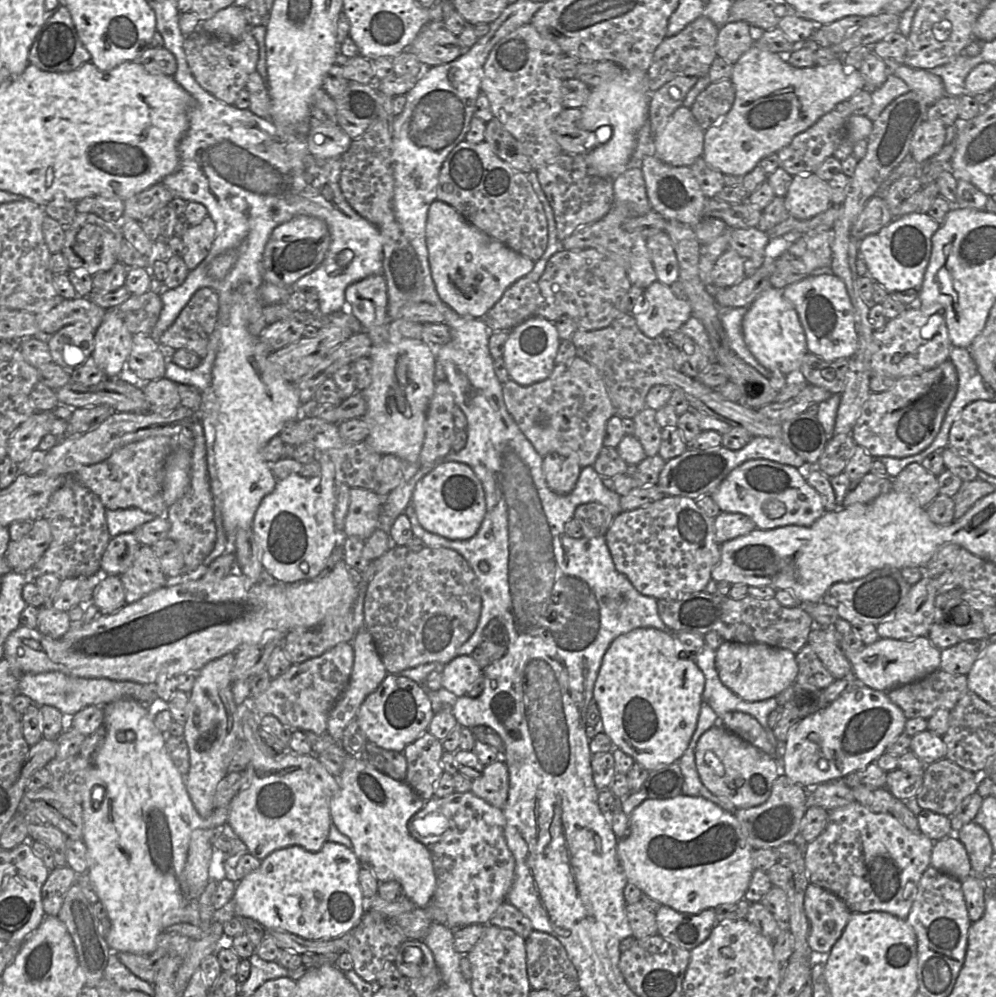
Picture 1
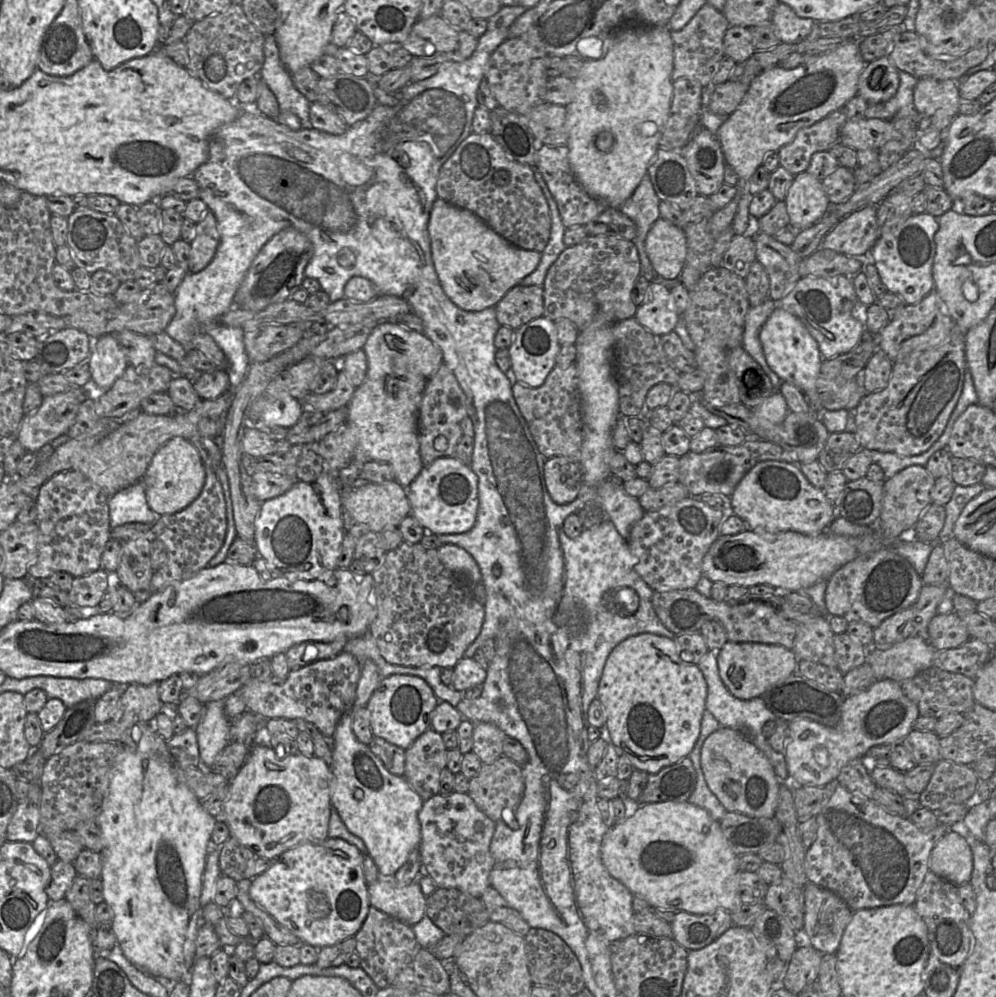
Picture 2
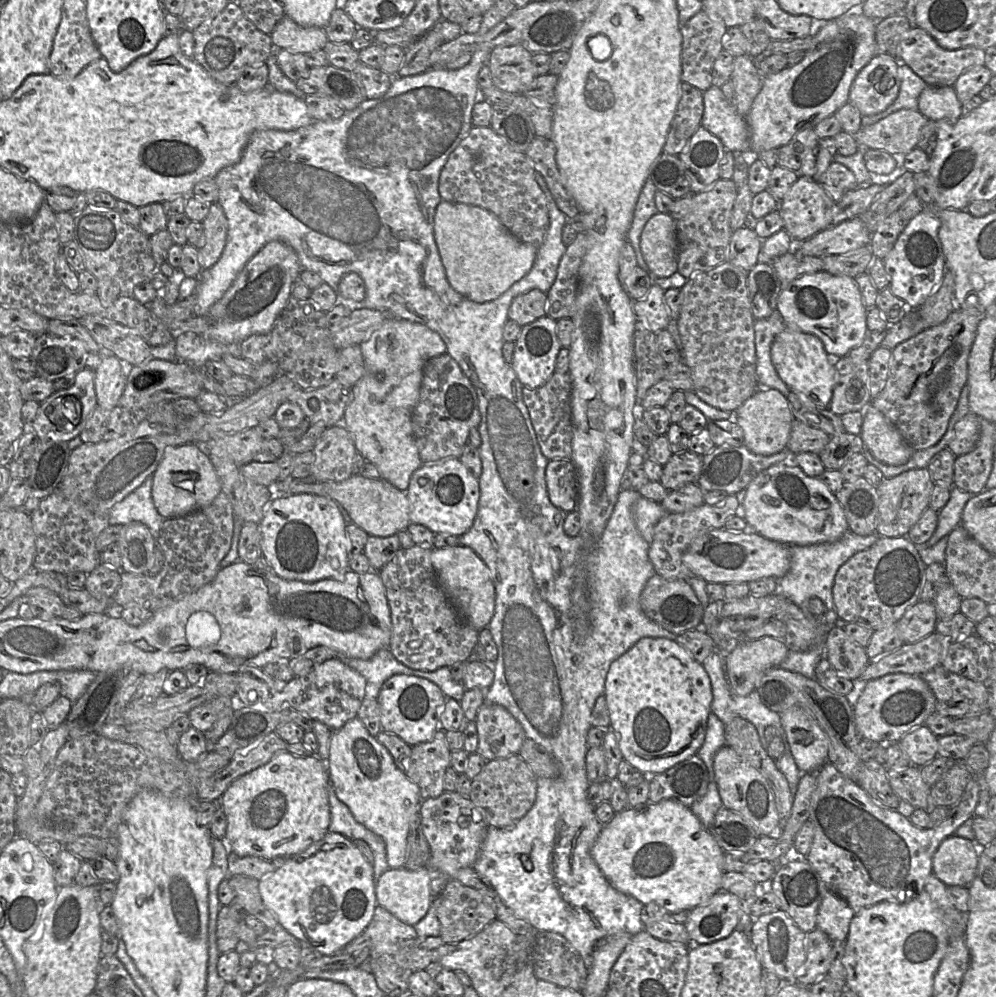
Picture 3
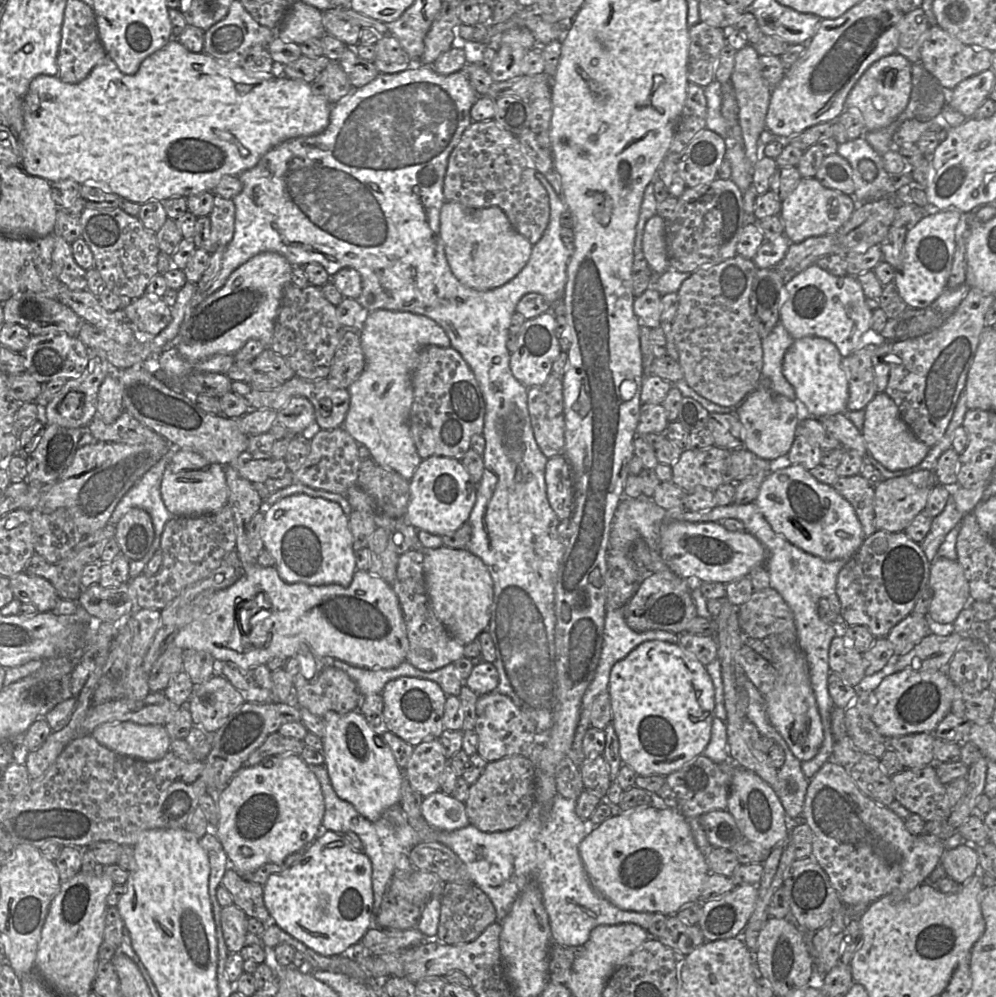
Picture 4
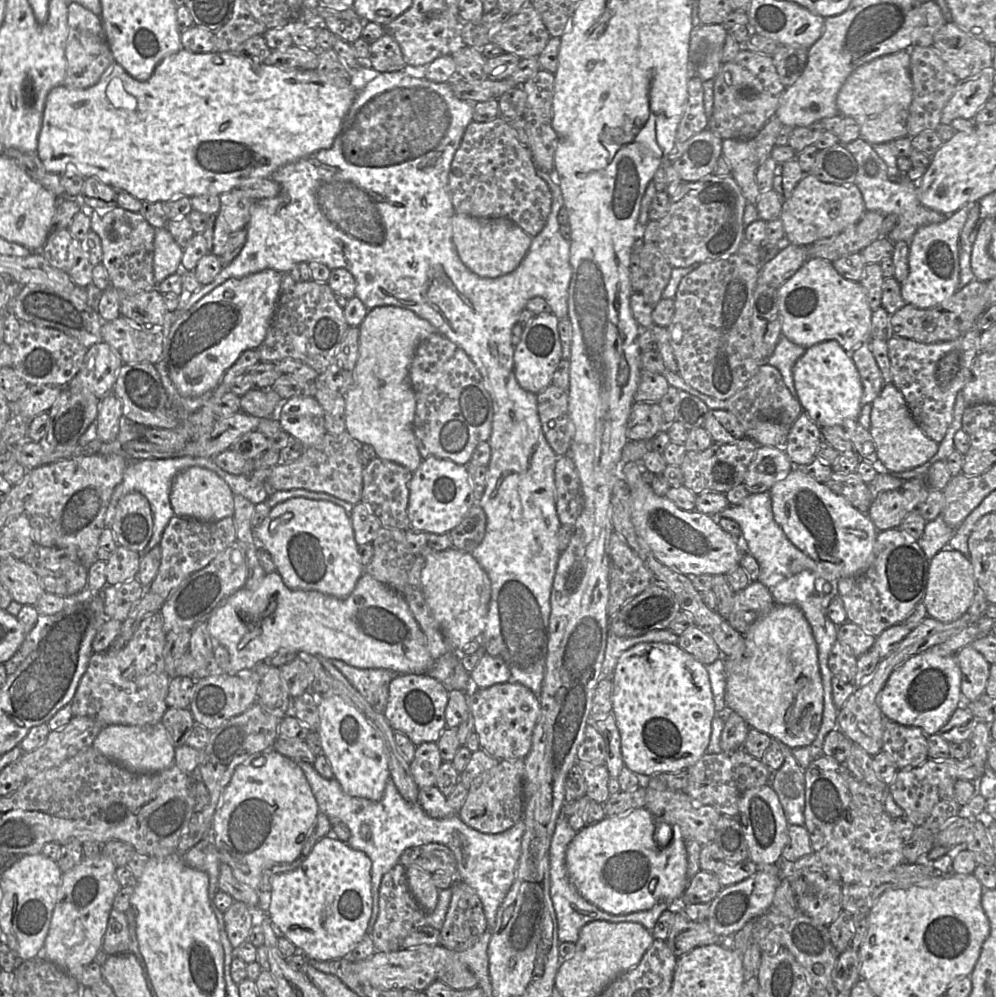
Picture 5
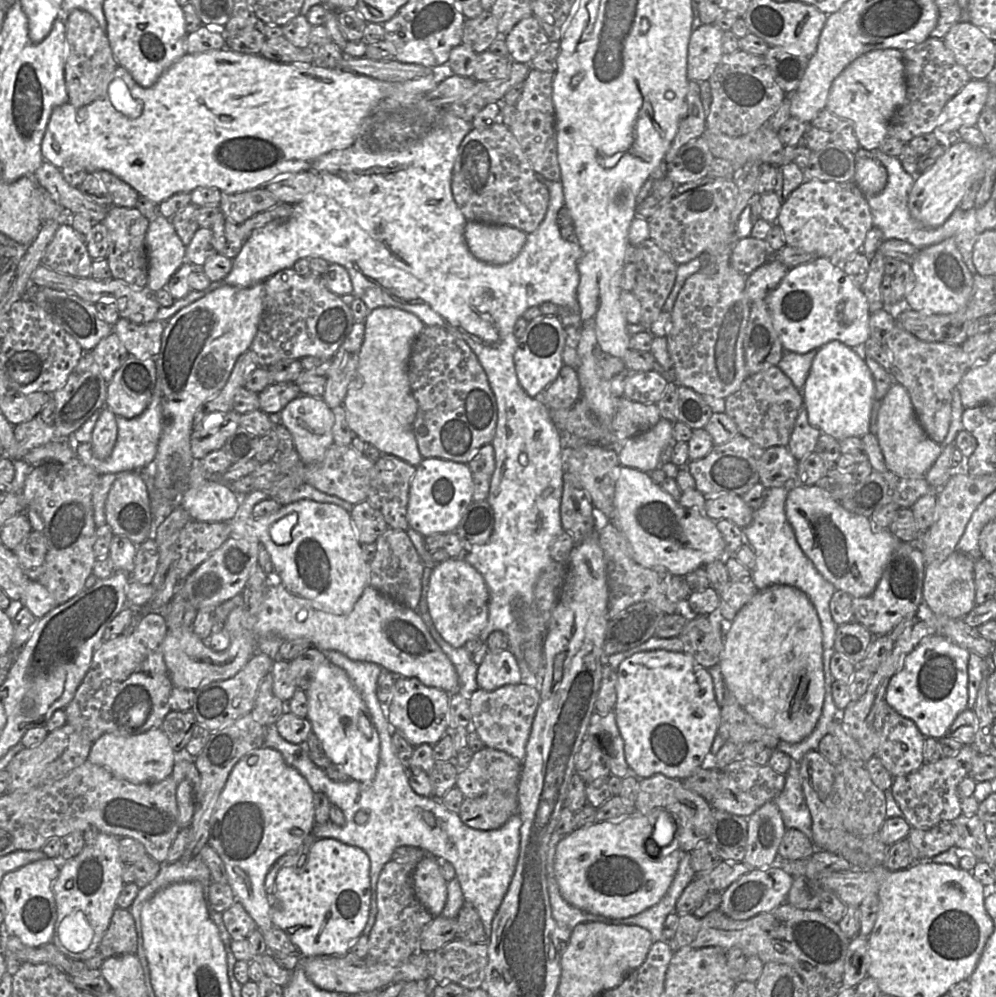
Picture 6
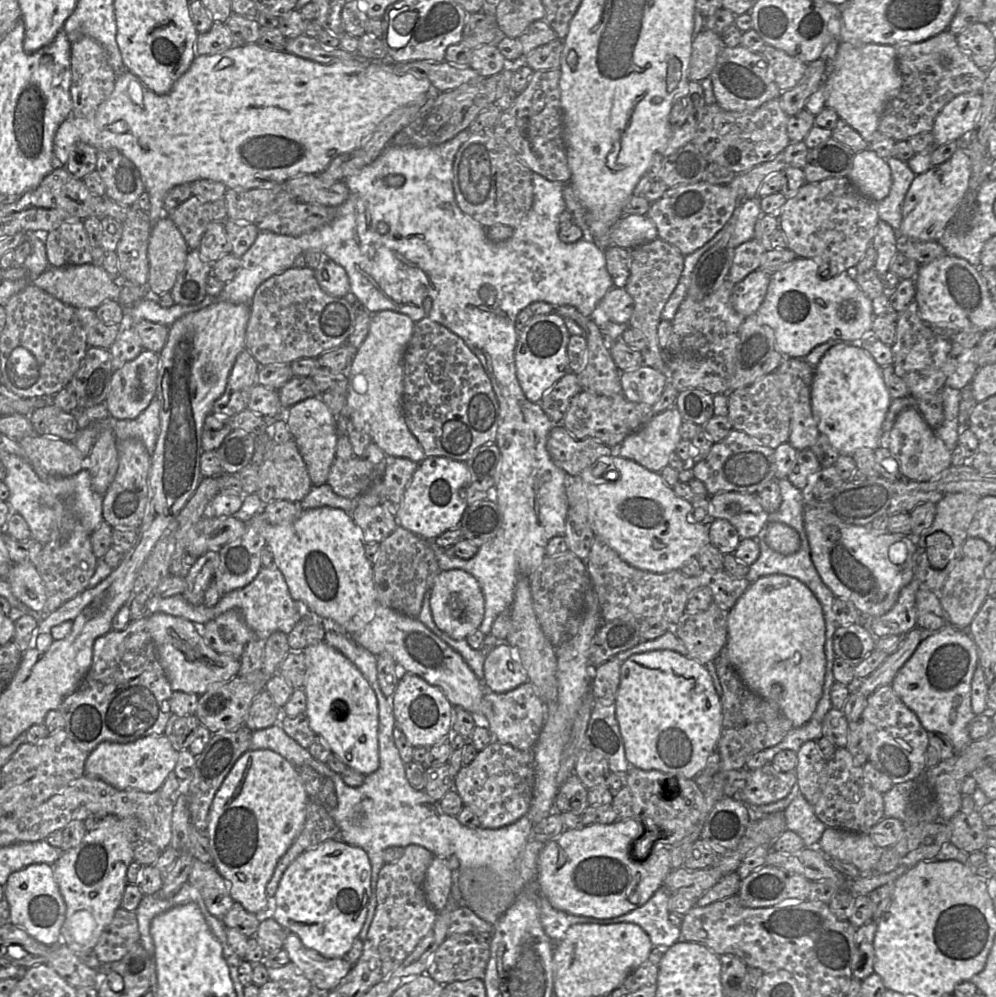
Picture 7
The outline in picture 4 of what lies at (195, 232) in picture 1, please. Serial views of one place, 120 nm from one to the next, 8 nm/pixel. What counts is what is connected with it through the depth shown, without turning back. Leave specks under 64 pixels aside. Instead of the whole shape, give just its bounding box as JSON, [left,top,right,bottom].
[209,195,235,247]

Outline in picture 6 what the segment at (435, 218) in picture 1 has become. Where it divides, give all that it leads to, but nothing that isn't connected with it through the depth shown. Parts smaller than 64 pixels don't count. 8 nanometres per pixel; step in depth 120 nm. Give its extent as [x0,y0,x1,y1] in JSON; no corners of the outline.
[464,221,527,265]

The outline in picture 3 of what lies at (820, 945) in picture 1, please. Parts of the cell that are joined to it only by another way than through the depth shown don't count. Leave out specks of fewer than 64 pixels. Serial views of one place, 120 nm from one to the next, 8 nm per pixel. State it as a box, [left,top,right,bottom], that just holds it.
[816,891,854,942]

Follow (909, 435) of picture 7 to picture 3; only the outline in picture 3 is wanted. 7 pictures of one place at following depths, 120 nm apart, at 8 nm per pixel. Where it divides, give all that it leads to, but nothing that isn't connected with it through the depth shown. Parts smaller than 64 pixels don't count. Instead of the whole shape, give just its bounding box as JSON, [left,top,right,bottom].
[860,405,914,465]

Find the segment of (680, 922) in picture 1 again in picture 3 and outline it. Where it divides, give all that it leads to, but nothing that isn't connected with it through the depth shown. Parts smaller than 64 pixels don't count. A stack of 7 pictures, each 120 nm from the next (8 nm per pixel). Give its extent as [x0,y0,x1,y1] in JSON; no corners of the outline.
[684,891,742,945]

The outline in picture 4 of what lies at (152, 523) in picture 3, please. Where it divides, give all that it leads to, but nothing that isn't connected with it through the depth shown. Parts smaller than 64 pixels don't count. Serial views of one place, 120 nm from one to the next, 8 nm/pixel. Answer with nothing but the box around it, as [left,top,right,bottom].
[109,452,173,579]

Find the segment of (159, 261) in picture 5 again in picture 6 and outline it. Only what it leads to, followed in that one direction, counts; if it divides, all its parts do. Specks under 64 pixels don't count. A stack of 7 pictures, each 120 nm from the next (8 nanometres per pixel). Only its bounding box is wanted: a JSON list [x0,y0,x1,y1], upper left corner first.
[146,214,186,293]

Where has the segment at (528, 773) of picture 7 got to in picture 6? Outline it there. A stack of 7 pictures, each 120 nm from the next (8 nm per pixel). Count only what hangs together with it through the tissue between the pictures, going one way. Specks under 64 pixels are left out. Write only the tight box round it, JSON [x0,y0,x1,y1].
[455,747,522,799]

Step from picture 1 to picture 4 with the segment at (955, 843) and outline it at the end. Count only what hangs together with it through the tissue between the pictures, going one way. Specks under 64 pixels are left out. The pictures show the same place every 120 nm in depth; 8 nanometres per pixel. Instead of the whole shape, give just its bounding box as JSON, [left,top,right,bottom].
[940,844,979,884]

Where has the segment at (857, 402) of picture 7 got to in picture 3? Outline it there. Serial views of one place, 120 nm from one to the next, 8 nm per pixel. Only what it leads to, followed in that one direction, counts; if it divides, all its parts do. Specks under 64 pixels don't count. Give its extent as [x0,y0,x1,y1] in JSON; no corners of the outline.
[771,328,840,409]

